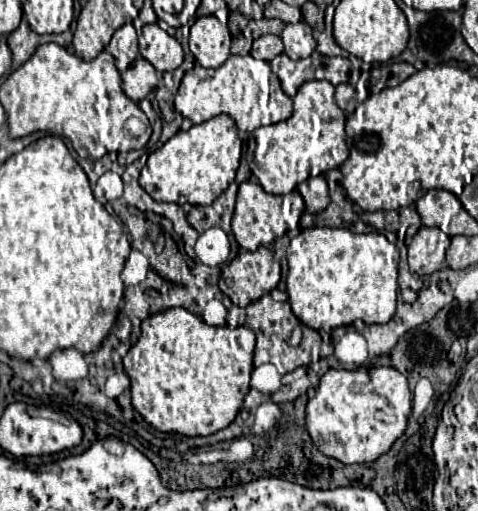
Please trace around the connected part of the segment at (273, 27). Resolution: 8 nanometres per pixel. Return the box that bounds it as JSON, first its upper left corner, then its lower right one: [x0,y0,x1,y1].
[251,20,285,38]

